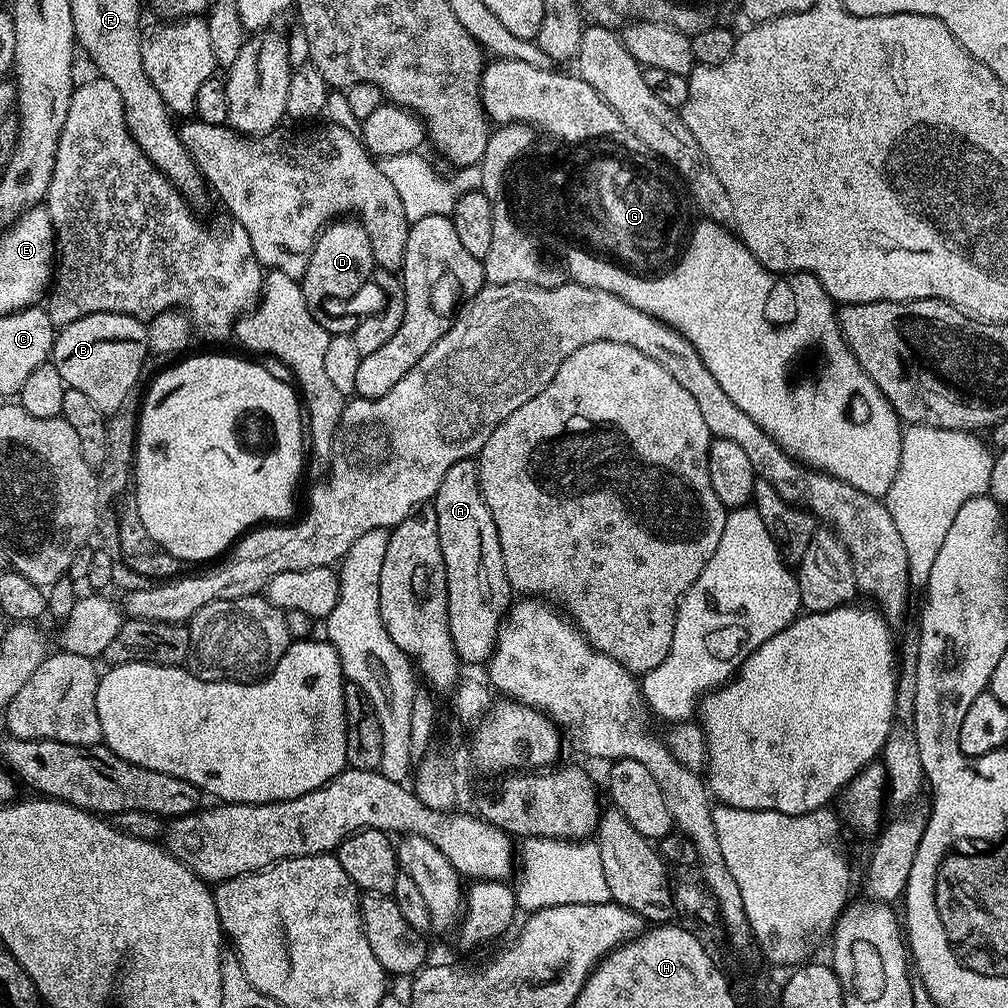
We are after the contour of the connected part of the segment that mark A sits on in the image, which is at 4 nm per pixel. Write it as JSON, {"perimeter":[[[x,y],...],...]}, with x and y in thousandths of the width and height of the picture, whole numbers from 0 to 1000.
{"perimeter":[[[471,455],[450,458],[450,462],[446,462],[446,466],[442,466],[442,474],[438,474],[438,482],[435,482],[431,493],[431,501],[433,500],[431,511],[435,518],[435,534],[438,542],[438,554],[442,558],[446,633],[461,660],[479,660],[488,650],[488,646],[492,643],[492,630],[496,619],[504,610],[504,604],[510,595],[510,588],[504,579],[502,565],[498,558],[498,542],[494,538],[494,526],[490,522],[486,502],[482,502],[482,494],[478,494],[472,461]]]}

